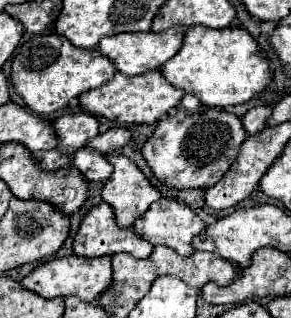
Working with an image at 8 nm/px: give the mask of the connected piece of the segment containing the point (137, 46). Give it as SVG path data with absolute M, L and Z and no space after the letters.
M172 27L172 29L164 29L162 33L120 33L120 35L110 35L110 37L102 37L98 43L98 51L108 57L116 69L128 77L136 77L142 75L146 71L158 69L160 65L164 65L170 57L174 57L182 45L182 37L184 37L184 29L182 27Z

